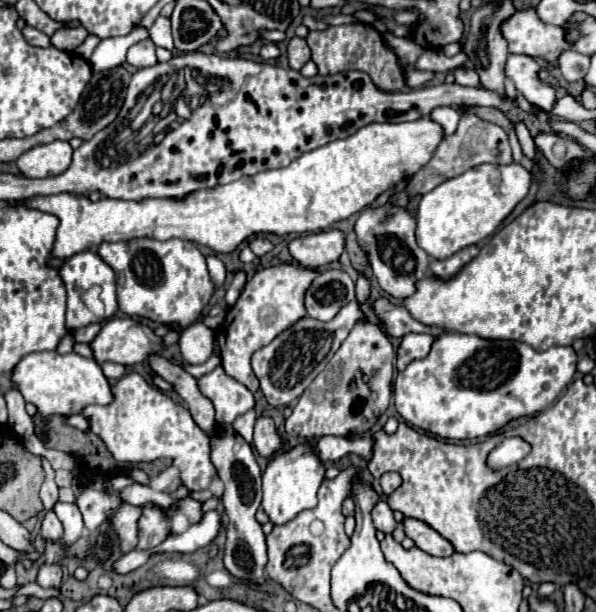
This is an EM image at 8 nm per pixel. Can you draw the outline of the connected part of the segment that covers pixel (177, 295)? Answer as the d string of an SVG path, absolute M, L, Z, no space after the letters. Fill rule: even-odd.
M134 238L128 242L102 242L98 254L116 272L118 304L124 314L164 326L176 324L178 330L184 330L198 320L206 320L202 318L202 310L216 292L216 286L206 268L206 258L194 242L182 238L164 242L154 238Z

